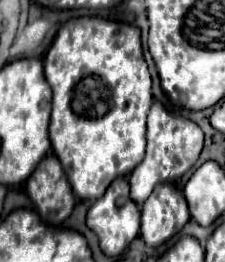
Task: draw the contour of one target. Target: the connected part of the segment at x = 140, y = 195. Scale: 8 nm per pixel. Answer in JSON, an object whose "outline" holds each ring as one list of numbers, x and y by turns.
{"outline":[[155,101,151,105,149,117,147,117,147,153,145,153,145,159,133,169,133,173,129,177,131,199,135,199,135,203,141,205,151,195,151,191,155,189,157,183,161,183,165,179,167,181,179,179,187,169,191,169,195,165,201,149,203,149,201,127,197,123,181,117,181,115,169,113,159,101]]}

